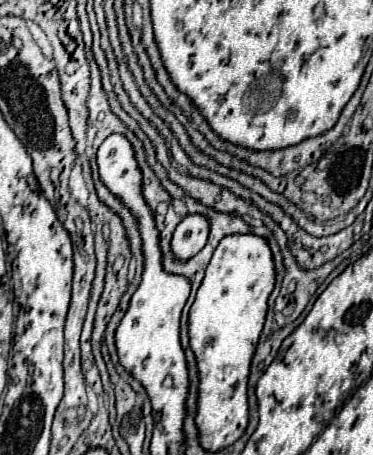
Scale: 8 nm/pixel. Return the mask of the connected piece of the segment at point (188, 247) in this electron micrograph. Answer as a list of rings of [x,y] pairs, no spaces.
[[[188,215],[180,221],[172,237],[172,253],[178,261],[194,257],[208,239],[208,219],[202,215]]]

